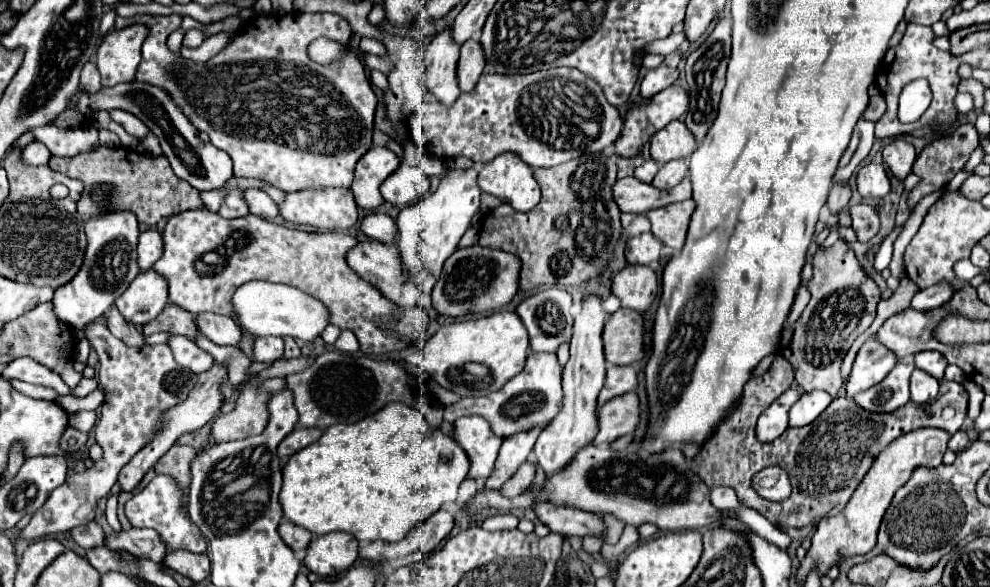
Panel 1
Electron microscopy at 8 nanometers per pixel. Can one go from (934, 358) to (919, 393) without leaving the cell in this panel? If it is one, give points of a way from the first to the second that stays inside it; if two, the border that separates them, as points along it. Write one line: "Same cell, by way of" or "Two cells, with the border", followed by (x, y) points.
Two cells, with the border (916, 368), (929, 373), (929, 375), (932, 375), (940, 382)

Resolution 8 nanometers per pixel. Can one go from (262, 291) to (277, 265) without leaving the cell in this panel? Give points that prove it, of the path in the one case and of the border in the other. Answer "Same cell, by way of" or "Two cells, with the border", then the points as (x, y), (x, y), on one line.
Two cells, with the border (234, 318), (232, 298), (235, 291), (246, 282), (261, 280), (297, 287), (297, 289), (302, 289), (305, 293), (316, 297), (329, 309), (330, 324)

